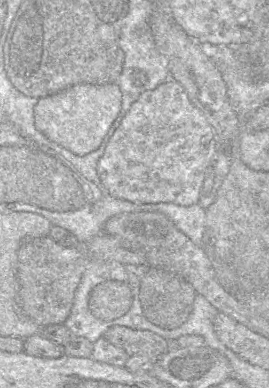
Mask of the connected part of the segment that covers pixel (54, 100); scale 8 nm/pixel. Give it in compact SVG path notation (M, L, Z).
M80 83L42 97L34 108L35 126L48 139L83 156L97 150L120 113L122 93L117 83Z

